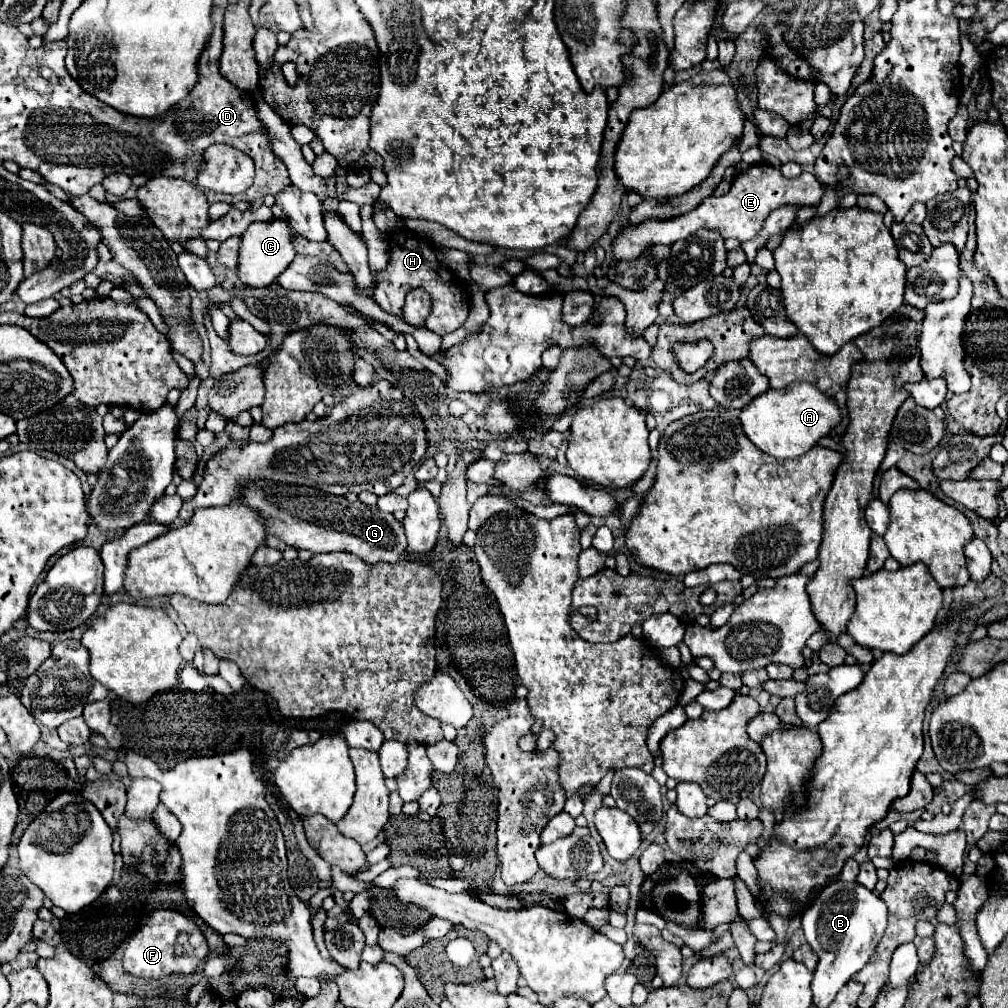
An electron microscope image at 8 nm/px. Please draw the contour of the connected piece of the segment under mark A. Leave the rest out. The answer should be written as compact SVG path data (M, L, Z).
M795 384L787 390L767 390L765 394L757 396L747 404L741 414L739 422L743 426L745 436L765 454L787 460L787 458L799 458L809 448L817 444L819 438L827 436L829 430L841 420L841 412L833 398L825 396L821 390L815 390L815 386Z

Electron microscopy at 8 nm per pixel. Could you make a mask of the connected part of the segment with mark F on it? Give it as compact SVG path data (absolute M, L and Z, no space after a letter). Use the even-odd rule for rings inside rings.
M153 910L147 918L147 922L139 928L139 932L129 940L125 954L123 954L123 968L127 972L133 972L133 976L145 978L145 980L157 980L161 976L173 974L177 972L177 956L175 956L175 944L179 934L185 932L189 938L191 948L195 948L193 952L209 952L207 940L201 934L201 930L189 920L185 918L181 912L177 910Z

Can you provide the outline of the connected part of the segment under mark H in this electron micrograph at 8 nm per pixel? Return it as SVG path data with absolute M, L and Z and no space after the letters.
M403 228L397 234L391 236L391 252L389 252L389 264L383 272L377 274L377 282L379 286L375 288L375 302L389 314L399 314L403 300L407 296L407 292L411 290L425 290L431 300L433 300L433 314L427 318L427 328L439 336L445 336L453 330L457 330L459 326L463 326L467 312L469 312L469 294L459 286L459 282L437 262L435 252L429 246L429 240L425 240L423 236Z

